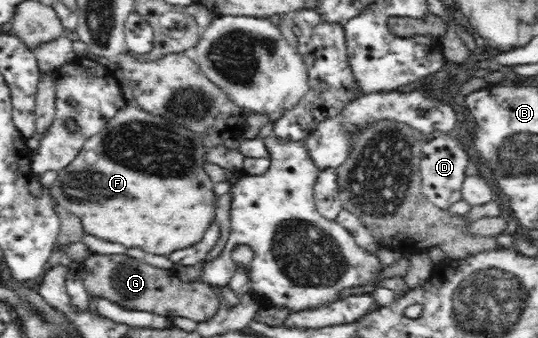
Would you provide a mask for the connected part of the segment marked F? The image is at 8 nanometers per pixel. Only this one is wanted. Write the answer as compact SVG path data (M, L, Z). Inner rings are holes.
M130 104L85 141L74 162L59 172L51 192L57 204L81 219L84 233L168 257L175 250L197 244L215 220L215 184L203 169L207 150L200 146L199 135Z

